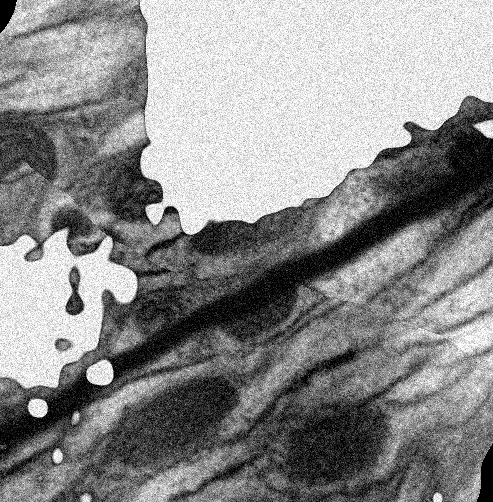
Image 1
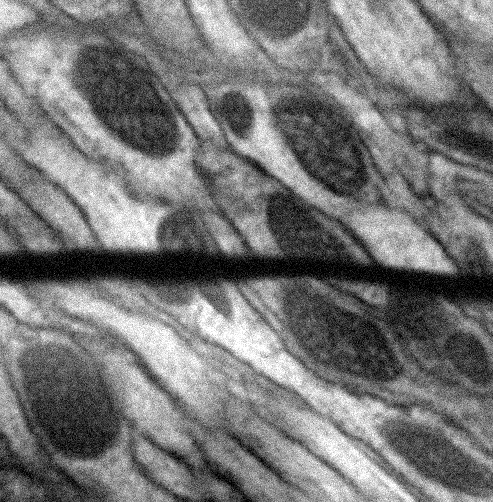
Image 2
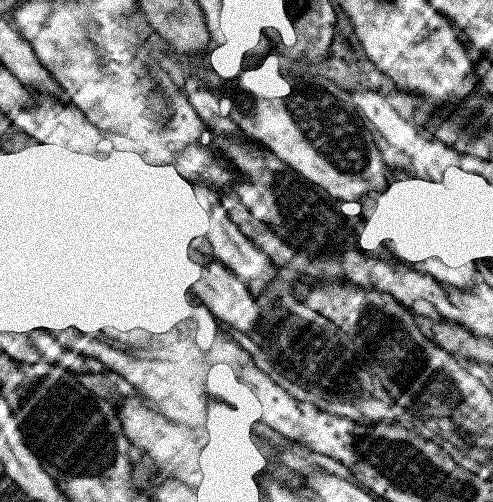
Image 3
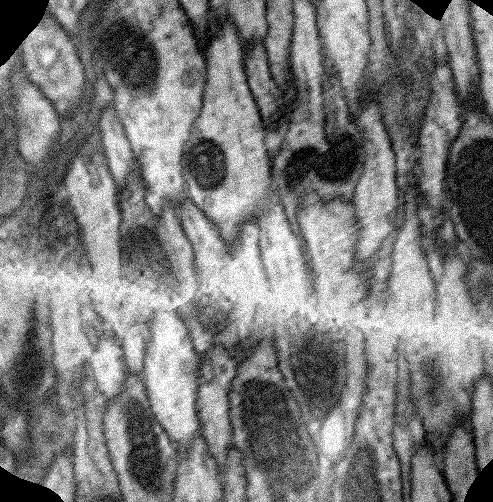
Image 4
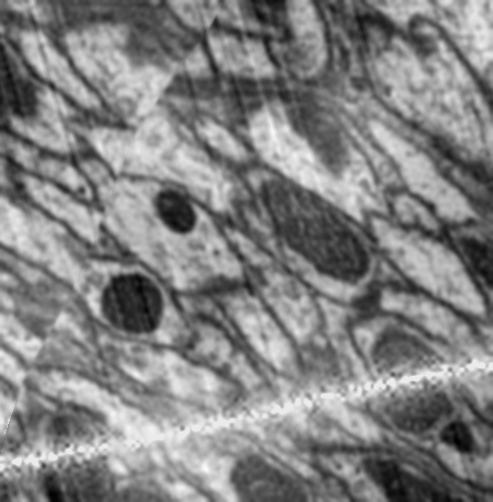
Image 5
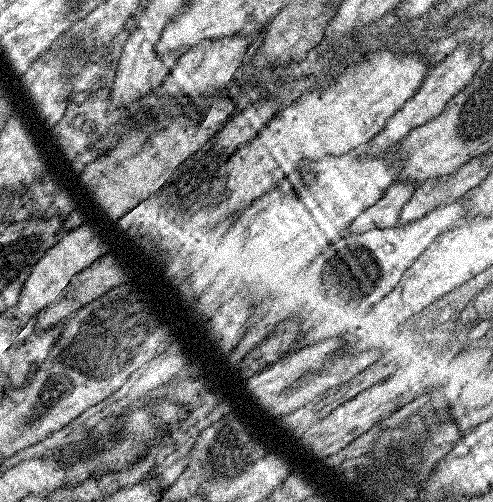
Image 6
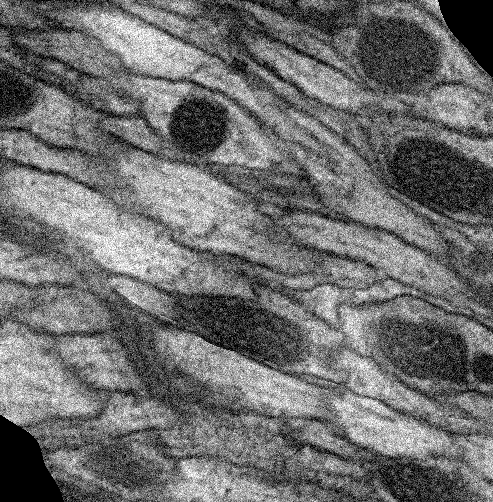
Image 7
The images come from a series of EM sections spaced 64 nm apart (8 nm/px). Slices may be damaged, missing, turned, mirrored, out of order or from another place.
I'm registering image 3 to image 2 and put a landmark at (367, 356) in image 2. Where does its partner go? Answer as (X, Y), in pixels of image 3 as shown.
(336, 376)

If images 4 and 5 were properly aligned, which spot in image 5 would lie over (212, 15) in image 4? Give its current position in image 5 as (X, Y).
(61, 94)

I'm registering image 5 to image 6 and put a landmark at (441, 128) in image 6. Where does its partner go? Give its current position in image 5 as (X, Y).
(58, 113)

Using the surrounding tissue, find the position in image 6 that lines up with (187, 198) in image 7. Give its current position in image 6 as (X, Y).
(292, 230)

